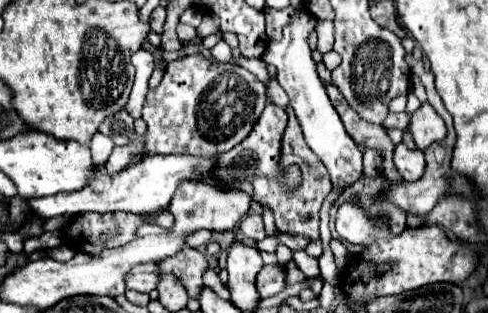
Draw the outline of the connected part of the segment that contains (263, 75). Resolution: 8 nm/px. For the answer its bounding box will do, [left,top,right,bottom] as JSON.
[235,55,274,85]

